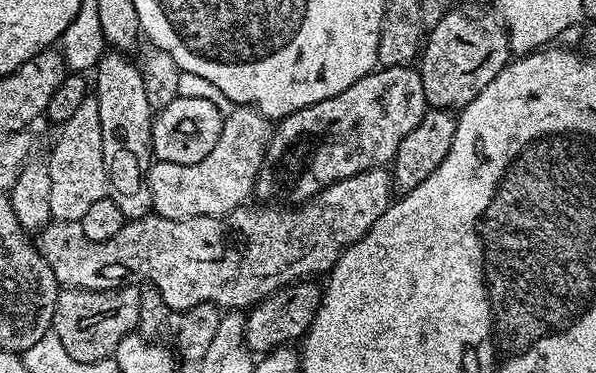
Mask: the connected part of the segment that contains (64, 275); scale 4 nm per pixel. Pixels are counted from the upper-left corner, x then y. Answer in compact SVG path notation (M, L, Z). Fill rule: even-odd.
M372 167L368 171L354 173L354 177L346 177L345 179L339 179L336 183L328 184L308 202L299 205L256 205L260 207L241 205L228 218L207 215L206 217L190 217L189 219L167 219L161 215L149 213L143 215L141 219L127 220L124 227L118 229L118 233L114 233L114 237L110 237L110 241L90 241L90 237L86 237L86 233L82 233L82 225L79 222L53 218L49 221L50 223L41 229L38 246L41 257L46 261L46 265L50 265L50 269L54 269L54 277L60 282L61 288L64 289L81 287L87 291L109 291L115 287L145 283L159 290L162 301L166 303L170 310L175 312L188 311L191 307L198 306L200 303L212 303L220 309L248 309L262 302L270 293L282 289L287 283L304 281L309 277L320 277L316 275L322 274L321 276L323 276L325 273L331 272L333 265L340 260L342 253L348 246L357 243L374 225L374 221L378 221L378 217L382 217L382 213L393 202L394 194L392 195L392 191L394 192L394 184L391 174L384 167Z

